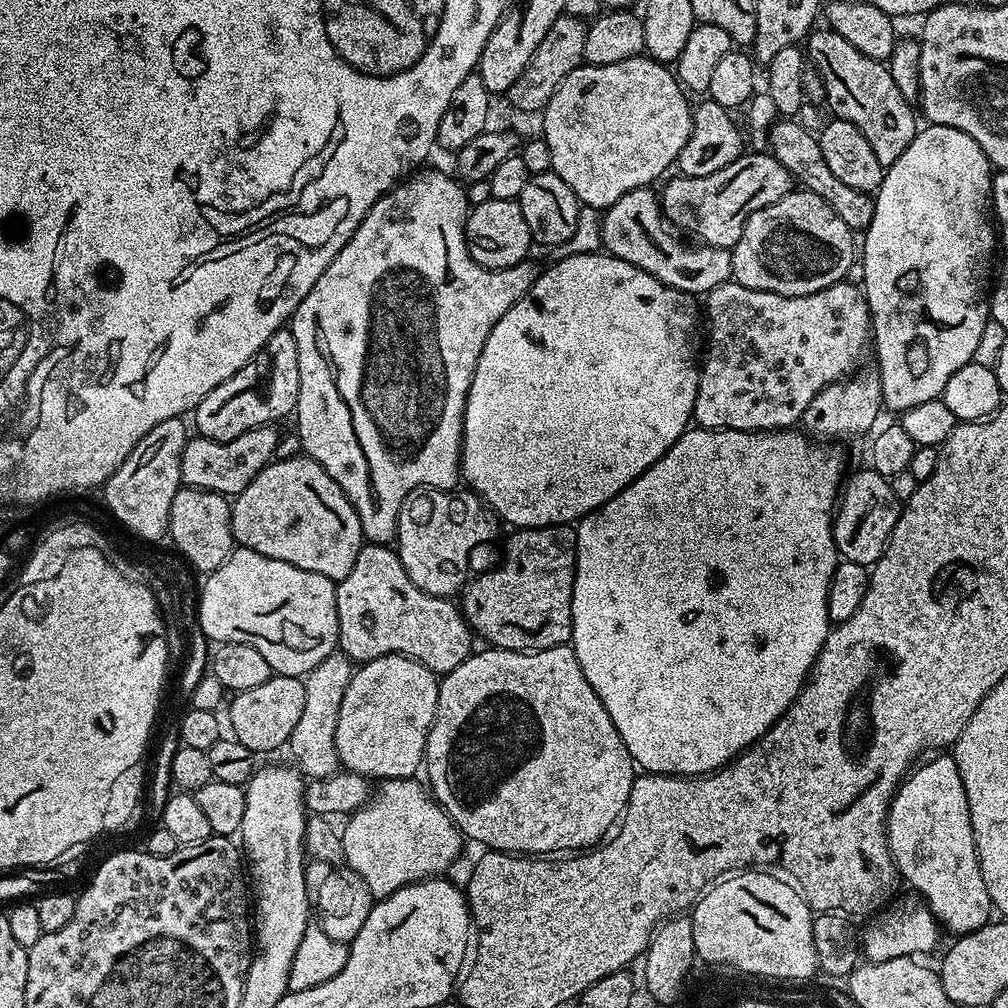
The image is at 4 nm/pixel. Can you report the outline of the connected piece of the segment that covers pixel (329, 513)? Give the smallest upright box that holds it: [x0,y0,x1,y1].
[231,454,365,582]

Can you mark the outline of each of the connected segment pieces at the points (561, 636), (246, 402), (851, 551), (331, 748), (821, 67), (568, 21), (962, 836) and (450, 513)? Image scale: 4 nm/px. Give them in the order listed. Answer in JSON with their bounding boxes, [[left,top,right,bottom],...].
[[462,524,576,652],[194,331,298,440],[832,470,901,566],[286,652,354,780],[806,30,918,166],[506,14,588,113],[886,754,994,934],[394,486,498,598]]

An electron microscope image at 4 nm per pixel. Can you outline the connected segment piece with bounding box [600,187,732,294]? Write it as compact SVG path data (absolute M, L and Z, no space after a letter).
M651 187L630 190L618 202L603 209L600 220L600 240L609 256L630 262L635 268L646 270L658 282L674 290L707 294L729 283L732 277L732 253L727 248L715 248L703 242L683 244L681 237L666 223L659 195Z

